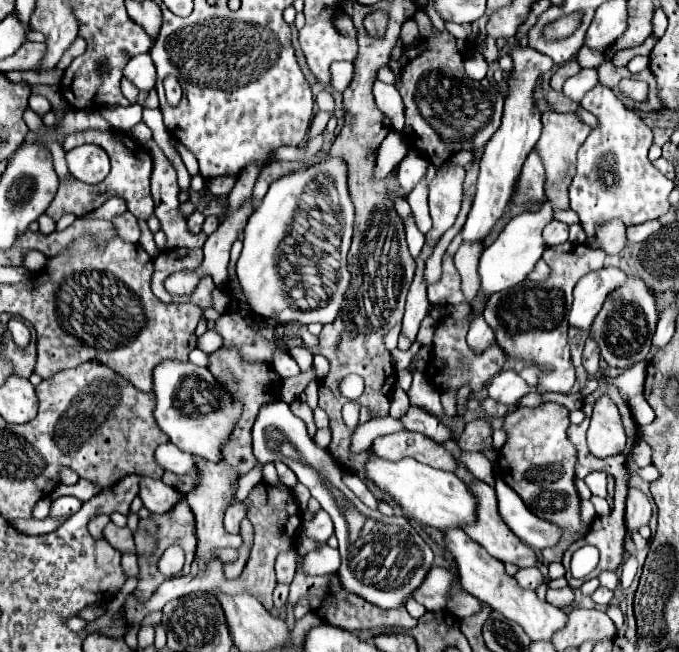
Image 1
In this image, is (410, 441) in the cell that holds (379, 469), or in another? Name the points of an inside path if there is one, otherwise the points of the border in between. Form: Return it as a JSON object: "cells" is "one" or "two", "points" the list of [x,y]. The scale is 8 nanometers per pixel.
{"cells":"two","points":[[371,452],[375,453],[379,458],[384,458],[391,462],[398,462],[403,458],[411,457],[427,466],[454,472]]}

